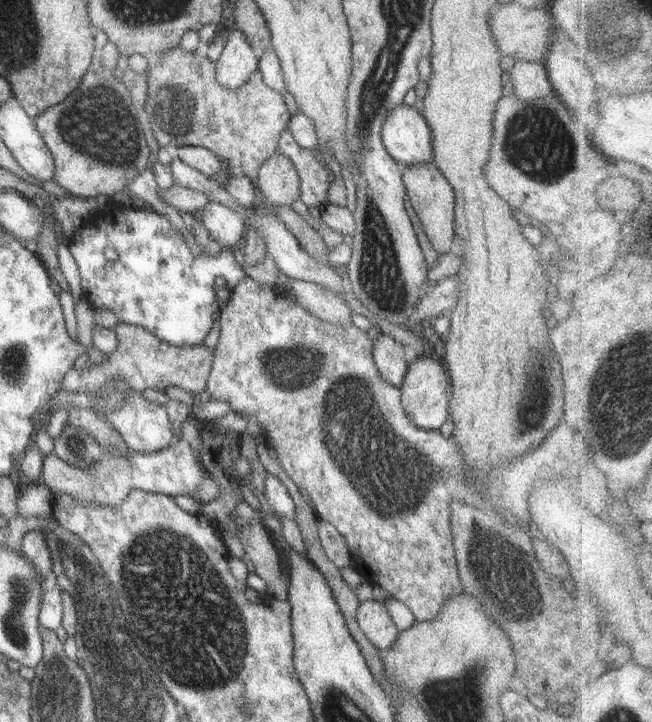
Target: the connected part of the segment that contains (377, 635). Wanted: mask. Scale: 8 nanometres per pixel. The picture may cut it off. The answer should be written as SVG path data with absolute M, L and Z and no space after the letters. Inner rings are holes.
M366 599L360 602L356 622L366 635L366 638L381 652L387 651L398 638L398 628L383 602Z

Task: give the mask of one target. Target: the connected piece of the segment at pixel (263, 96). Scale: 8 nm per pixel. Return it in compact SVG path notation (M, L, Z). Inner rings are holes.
M174 47L170 51L160 53L162 59L148 69L148 99L145 105L146 114L150 118L150 128L160 147L169 145L198 146L211 150L226 165L238 169L238 172L256 180L258 169L264 161L277 152L278 142L291 119L290 111L282 93L268 87L262 81L260 70L253 72L248 82L240 86L238 92L226 90L216 80L216 68L207 56L199 56L196 51L184 51L182 47Z

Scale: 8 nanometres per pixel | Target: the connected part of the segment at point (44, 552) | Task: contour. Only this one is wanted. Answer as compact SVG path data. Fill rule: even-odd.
M41 530L26 532L21 543L21 550L24 552L24 556L28 558L28 562L34 564L36 574L40 574L40 580L45 581L50 576L50 570L52 570L53 565L52 554L48 550L44 532Z

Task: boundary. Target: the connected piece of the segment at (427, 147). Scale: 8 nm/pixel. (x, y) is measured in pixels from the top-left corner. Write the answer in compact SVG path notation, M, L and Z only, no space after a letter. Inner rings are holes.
M398 104L389 110L381 128L382 143L400 165L426 165L433 162L432 131L416 108Z

